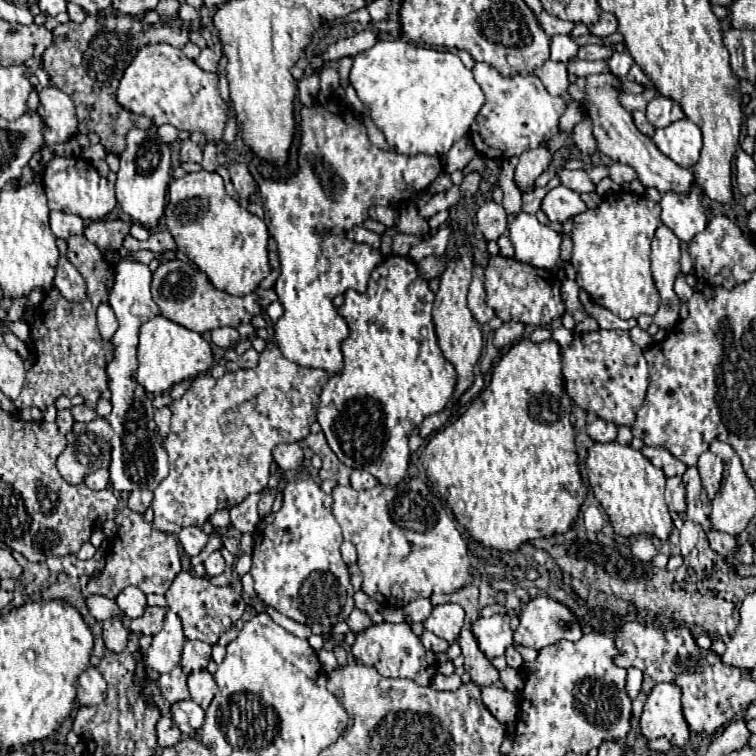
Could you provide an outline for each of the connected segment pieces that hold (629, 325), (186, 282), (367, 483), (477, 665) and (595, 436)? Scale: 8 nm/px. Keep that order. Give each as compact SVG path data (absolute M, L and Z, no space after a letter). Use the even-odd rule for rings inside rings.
M583 289L579 291L579 299L581 299L585 311L589 313L589 317L593 317L593 319L599 323L601 329L625 329L625 331L629 331L629 329L633 329L633 327L637 325L637 319L627 319L627 321L623 321L623 319L619 319L615 313L611 313L609 309L597 305L597 303L589 297L589 293L585 293Z
M181 259L163 261L157 267L157 271L153 273L151 293L163 317L197 333L213 331L219 327L239 327L241 323L249 323L255 315L263 313L263 307L259 305L255 291L245 297L235 297L225 291L219 291L211 285L209 277L203 271L191 267Z
M355 469L355 471L351 473L351 487L357 489L357 491L371 489L371 487L375 487L377 483L379 483L379 481L377 481L371 473L367 473L367 471L363 471L363 469Z
M463 629L457 641L463 649L465 671L471 675L471 681L477 683L479 687L497 685L499 683L499 671L491 665L491 661L485 657L485 653L481 653L481 649L477 645L477 639L473 637L473 631Z
M589 415L587 433L597 443L609 443L609 441L615 441L615 437L617 437L617 425L609 423L609 421L603 421L595 415Z

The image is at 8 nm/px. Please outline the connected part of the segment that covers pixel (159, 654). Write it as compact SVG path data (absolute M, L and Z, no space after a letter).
M167 611L163 629L153 635L153 643L143 657L145 665L157 673L169 673L181 661L183 643L185 635L181 621L173 611Z

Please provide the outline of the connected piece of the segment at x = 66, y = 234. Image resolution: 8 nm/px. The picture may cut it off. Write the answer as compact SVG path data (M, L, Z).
M51 211L51 231L55 237L69 239L71 235L83 233L83 221L81 221L81 217L71 215L71 213Z

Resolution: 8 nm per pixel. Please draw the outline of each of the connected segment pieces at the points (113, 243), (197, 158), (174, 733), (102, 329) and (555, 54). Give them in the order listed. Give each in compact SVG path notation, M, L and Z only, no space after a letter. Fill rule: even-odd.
M101 219L85 227L85 237L93 241L101 249L101 253L109 249L121 249L125 235L129 235L129 223L121 219L113 219L113 221Z
M187 139L187 141L181 143L181 161L201 163L201 157L203 157L203 149L197 143L193 143L191 139Z
M161 717L157 723L157 737L161 747L171 747L177 741L181 741L181 731L169 717Z
M101 303L97 307L97 327L99 327L99 333L105 341L109 341L117 329L117 319L115 319L115 313L113 309L107 305L107 303Z
M561 35L551 37L551 59L553 61L569 61L571 57L575 57L575 53L577 53L577 45L569 41L569 37L561 37Z

